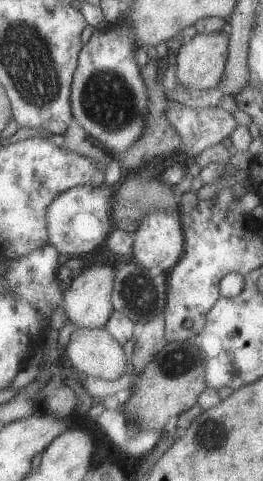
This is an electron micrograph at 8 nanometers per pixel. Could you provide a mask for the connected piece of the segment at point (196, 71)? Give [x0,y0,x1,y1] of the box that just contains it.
[175,33,228,90]

